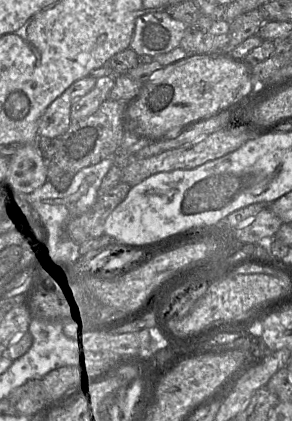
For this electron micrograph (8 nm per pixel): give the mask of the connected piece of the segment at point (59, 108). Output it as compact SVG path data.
M86 76L72 83L44 111L39 120L38 137L55 138L64 134L71 124L71 106L74 101L90 92L96 78Z

